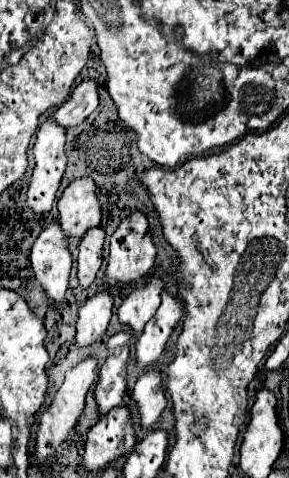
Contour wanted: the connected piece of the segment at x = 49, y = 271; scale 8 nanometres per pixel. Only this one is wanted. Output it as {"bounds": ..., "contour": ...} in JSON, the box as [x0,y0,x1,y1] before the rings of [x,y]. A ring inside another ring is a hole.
{"bounds":[30,220,72,302],"contour":[[[58,220],[50,222],[48,228],[40,232],[32,246],[30,262],[34,276],[44,286],[46,294],[52,300],[62,302],[70,282],[72,254],[68,250],[68,240]]]}

